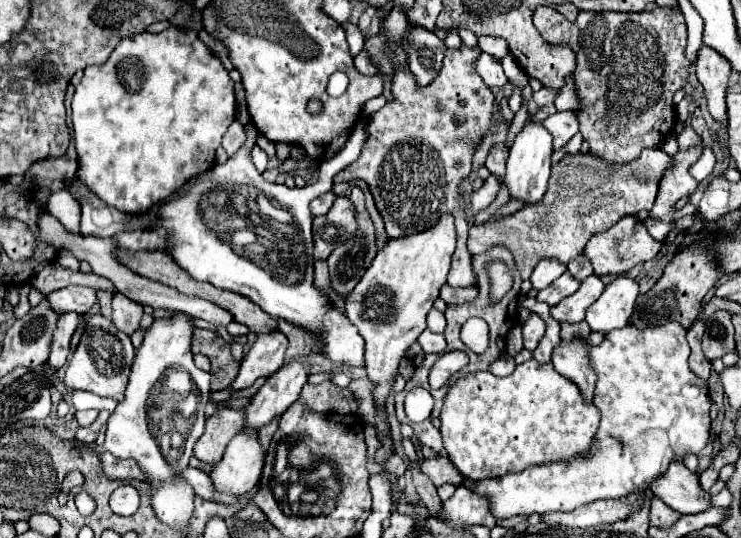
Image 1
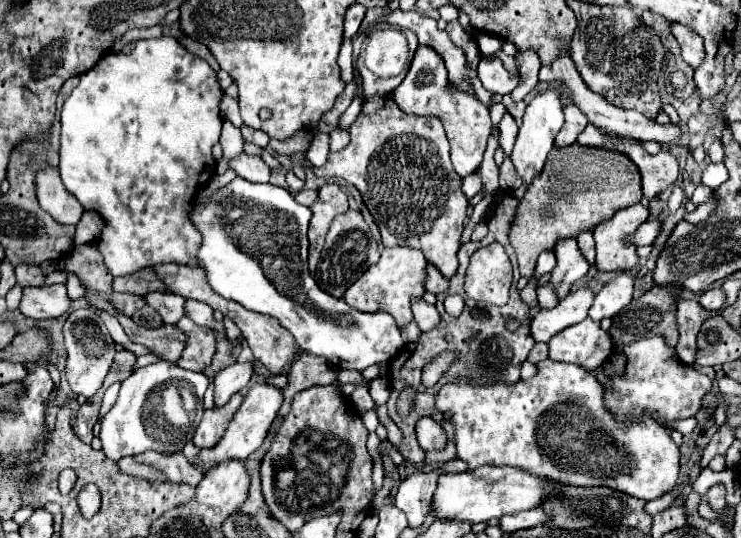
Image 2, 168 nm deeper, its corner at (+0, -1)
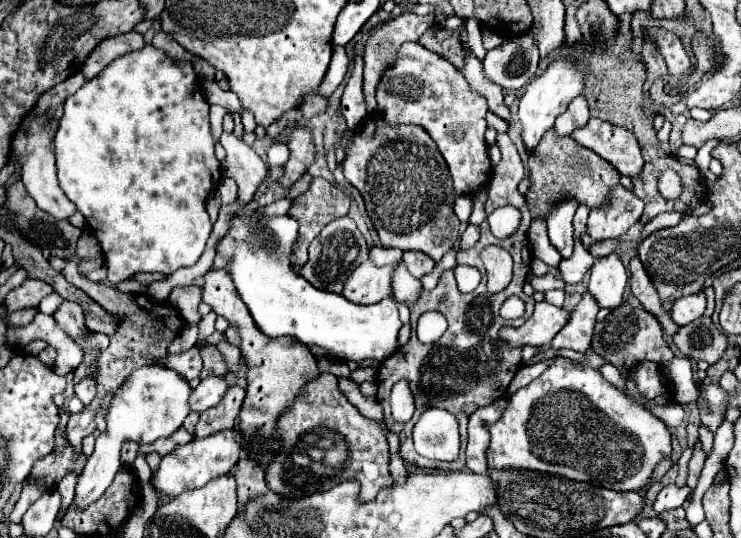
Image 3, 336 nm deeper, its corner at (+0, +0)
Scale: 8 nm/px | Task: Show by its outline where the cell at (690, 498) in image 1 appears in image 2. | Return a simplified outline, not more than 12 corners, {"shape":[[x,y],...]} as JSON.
{"shape":[[582,367],[514,385],[458,379],[468,471],[508,465],[644,501],[676,489],[680,451],[650,417],[628,431]]}

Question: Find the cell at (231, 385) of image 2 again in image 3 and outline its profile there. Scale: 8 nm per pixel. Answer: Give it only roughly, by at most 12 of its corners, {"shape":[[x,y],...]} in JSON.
{"shape":[[204,378],[190,394],[190,412],[204,412],[222,400],[224,378]]}

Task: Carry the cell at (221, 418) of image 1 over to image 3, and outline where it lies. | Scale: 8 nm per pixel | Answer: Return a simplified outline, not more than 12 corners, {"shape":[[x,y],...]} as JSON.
{"shape":[[230,386],[218,406],[200,414],[198,438],[234,428],[244,388]]}

